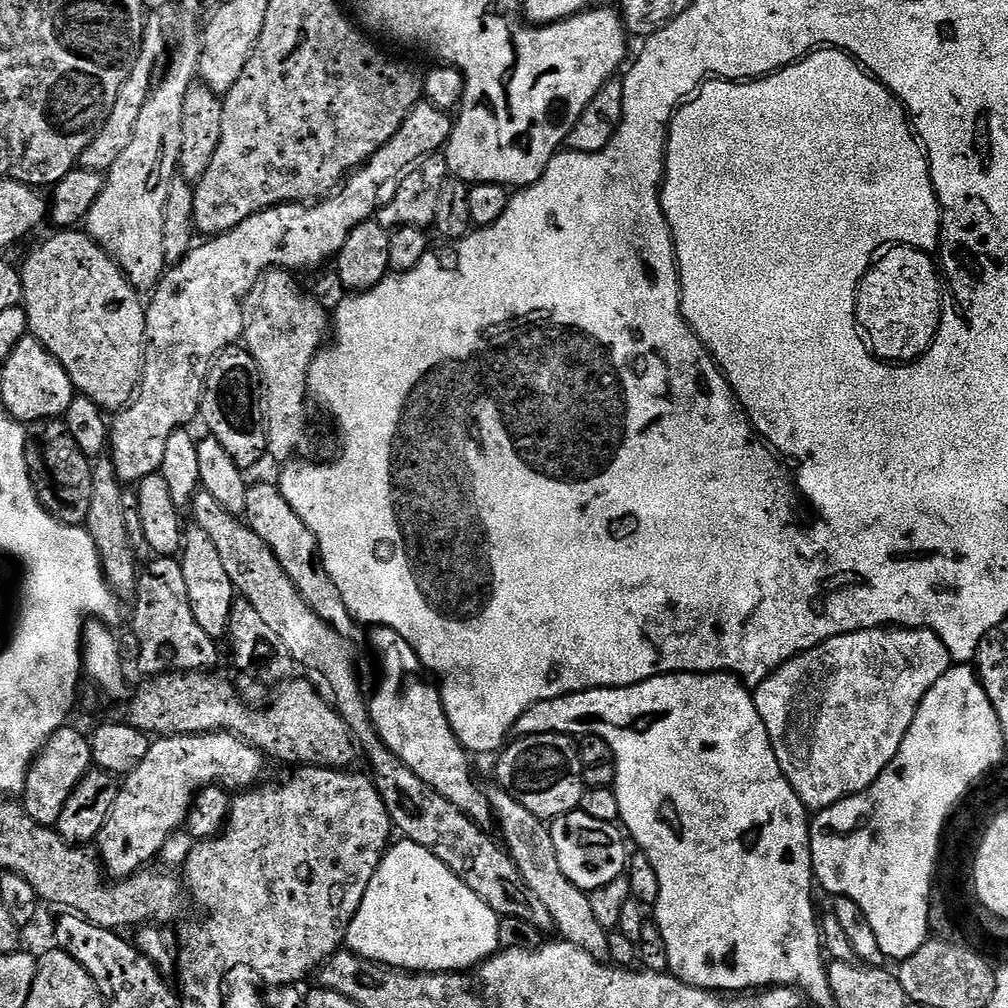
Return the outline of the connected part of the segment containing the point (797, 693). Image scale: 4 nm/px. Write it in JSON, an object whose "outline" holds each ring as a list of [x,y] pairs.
{"outline":[[[889,626],[872,629],[861,627],[859,630],[849,630],[846,634],[835,636],[821,644],[814,644],[810,648],[797,651],[794,658],[790,658],[782,667],[773,670],[761,684],[755,685],[756,709],[768,731],[772,749],[778,758],[778,766],[783,770],[784,776],[798,794],[804,807],[809,810],[828,808],[840,800],[845,800],[848,796],[866,791],[882,774],[885,766],[898,754],[898,750],[902,746],[902,738],[906,738],[906,730],[910,730],[910,722],[914,722],[914,714],[918,710],[922,698],[926,698],[930,686],[934,686],[934,682],[938,682],[938,678],[942,678],[942,674],[946,674],[949,667],[950,657],[946,646],[936,637],[935,632],[923,626],[917,626],[917,628]]]}

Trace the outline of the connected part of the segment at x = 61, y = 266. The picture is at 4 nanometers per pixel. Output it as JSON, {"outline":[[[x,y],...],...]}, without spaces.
{"outline":[[[56,230],[53,233],[22,263],[22,307],[28,316],[28,331],[62,362],[79,395],[90,398],[99,408],[119,410],[131,401],[140,384],[140,370],[144,367],[145,301],[140,301],[141,293],[132,287],[120,265],[87,231]]]}

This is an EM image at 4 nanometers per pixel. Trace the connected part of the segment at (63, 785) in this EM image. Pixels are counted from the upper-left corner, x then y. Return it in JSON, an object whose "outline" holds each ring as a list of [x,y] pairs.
{"outline":[[[72,727],[57,729],[45,741],[43,748],[36,753],[35,759],[28,767],[22,789],[22,803],[28,811],[28,817],[35,824],[55,825],[57,818],[62,814],[62,806],[66,806],[66,798],[70,798],[80,779],[88,775],[93,767],[89,737],[85,733],[83,736],[78,729]]]}

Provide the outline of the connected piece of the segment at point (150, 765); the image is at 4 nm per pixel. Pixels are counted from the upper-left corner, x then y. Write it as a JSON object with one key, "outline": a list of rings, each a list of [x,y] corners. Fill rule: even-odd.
{"outline":[[[199,732],[193,736],[153,739],[148,745],[144,761],[123,777],[124,785],[119,785],[110,814],[94,841],[95,847],[100,847],[98,856],[102,861],[103,871],[112,878],[127,878],[151,865],[148,863],[159,857],[163,842],[170,835],[181,831],[183,824],[180,823],[187,818],[188,807],[194,804],[194,795],[200,789],[205,786],[219,786],[225,790],[247,790],[261,779],[259,776],[264,772],[264,763],[265,757],[257,748],[251,748],[240,737],[231,736],[229,732]]]}

